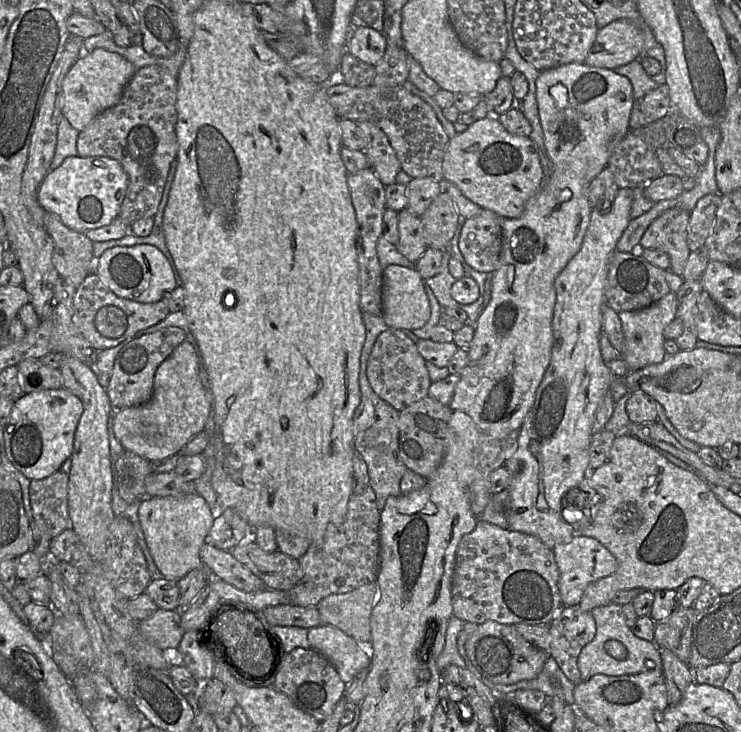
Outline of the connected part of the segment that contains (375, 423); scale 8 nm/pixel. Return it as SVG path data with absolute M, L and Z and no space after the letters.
M363 313L363 321L366 330L366 338L360 357L359 387L361 400L353 414L353 441L355 454L358 454L367 466L369 485L376 497L376 507L381 513L389 496L401 495L400 480L408 468L405 466L399 455L399 411L394 409L386 401L382 400L373 391L367 378L368 360L374 343L382 332L390 328L384 322L382 315Z

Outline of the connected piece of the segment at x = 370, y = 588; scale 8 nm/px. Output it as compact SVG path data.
M376 582L353 591L332 594L316 608L323 624L334 626L368 648L371 642L370 617L379 594Z

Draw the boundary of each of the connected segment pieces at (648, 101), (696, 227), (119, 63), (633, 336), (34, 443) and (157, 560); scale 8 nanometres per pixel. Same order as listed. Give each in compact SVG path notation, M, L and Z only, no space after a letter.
M659 85L656 89L646 94L643 98L635 100L630 120L630 130L647 126L664 118L672 111L669 87Z
M717 192L702 197L690 213L687 244L692 252L703 246L712 231L721 195Z
M102 48L94 49L79 58L70 68L62 83L61 111L72 127L81 132L102 111L115 106L137 69L118 53Z
M670 292L652 305L633 311L619 312L624 334L624 348L620 357L627 363L630 371L662 362L666 358L664 329L676 319L677 296Z
M64 387L25 393L14 402L3 427L8 460L30 480L41 480L60 470L73 453L75 432L83 414L81 400Z
M197 493L181 497L145 498L138 511L144 538L157 569L164 578L179 581L190 571L204 566L200 549L207 541L215 509Z

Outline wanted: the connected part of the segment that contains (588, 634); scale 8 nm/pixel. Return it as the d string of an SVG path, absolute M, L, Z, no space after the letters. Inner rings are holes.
M577 606L563 607L549 623L551 637L547 654L573 683L581 682L577 661L582 648L593 640L596 632L591 612Z

